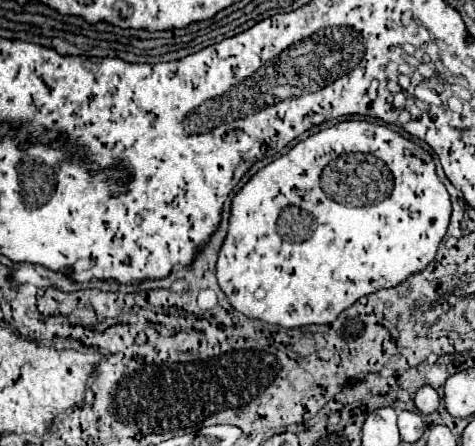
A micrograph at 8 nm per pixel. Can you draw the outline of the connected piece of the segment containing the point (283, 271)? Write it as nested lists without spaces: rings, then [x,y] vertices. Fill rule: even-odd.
[[[347,120],[339,122],[331,128],[325,128],[301,142],[297,142],[287,154],[279,156],[265,168],[261,168],[239,194],[233,198],[231,218],[229,218],[229,230],[227,238],[221,246],[219,260],[217,260],[217,280],[225,296],[229,298],[231,306],[239,312],[243,312],[247,318],[259,318],[269,324],[277,324],[283,328],[297,328],[297,326],[309,326],[309,324],[331,324],[345,308],[349,308],[353,302],[357,302],[361,296],[373,294],[381,288],[393,288],[401,282],[405,282],[411,274],[421,272],[437,254],[437,246],[443,240],[447,226],[451,218],[451,202],[445,184],[435,174],[433,158],[427,150],[413,144],[411,140],[399,136],[387,126],[371,124],[365,120]],[[353,152],[369,152],[375,158],[383,158],[383,162],[389,166],[373,166],[373,162],[359,162]]]

